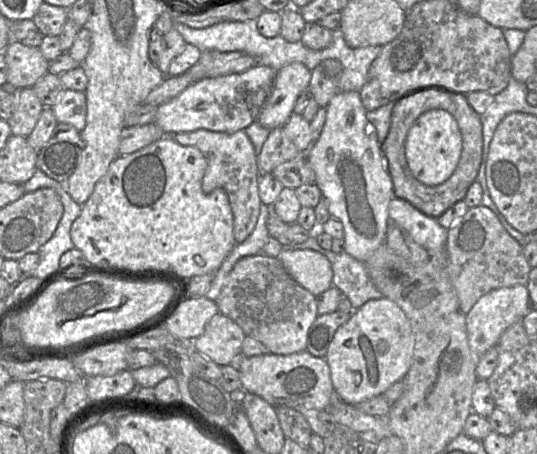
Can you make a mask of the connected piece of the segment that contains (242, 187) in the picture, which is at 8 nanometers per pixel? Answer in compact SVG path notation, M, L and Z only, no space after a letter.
M199 129L178 133L173 137L179 144L194 146L204 154L207 167L202 179L202 189L205 193L216 188L222 188L226 192L233 213L235 241L236 243L243 242L253 231L262 205L258 192L260 172L251 140L244 130L223 133Z

